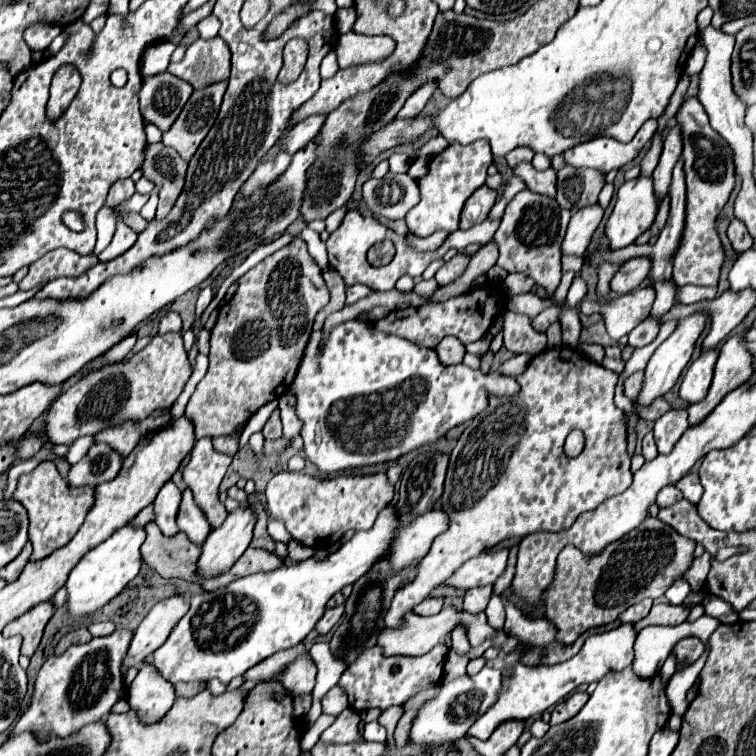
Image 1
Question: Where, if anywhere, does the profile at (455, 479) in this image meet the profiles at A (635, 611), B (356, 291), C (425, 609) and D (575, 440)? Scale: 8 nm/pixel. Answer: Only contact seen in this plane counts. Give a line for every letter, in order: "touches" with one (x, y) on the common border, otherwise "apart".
A: apart
B: apart
C: touches (419, 603)
D: touches (565, 439)

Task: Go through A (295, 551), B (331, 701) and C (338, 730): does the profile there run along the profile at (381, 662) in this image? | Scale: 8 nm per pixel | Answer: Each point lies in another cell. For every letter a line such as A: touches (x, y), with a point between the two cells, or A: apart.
A: apart
B: touches (345, 693)
C: touches (353, 709)

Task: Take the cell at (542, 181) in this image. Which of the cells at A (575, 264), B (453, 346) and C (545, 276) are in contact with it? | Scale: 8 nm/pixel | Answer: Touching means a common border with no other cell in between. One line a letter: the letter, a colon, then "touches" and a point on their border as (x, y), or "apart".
A: apart
B: apart
C: touches (540, 193)

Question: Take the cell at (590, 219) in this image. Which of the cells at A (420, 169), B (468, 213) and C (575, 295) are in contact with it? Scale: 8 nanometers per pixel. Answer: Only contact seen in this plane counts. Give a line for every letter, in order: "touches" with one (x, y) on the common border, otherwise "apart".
A: apart
B: apart
C: apart

